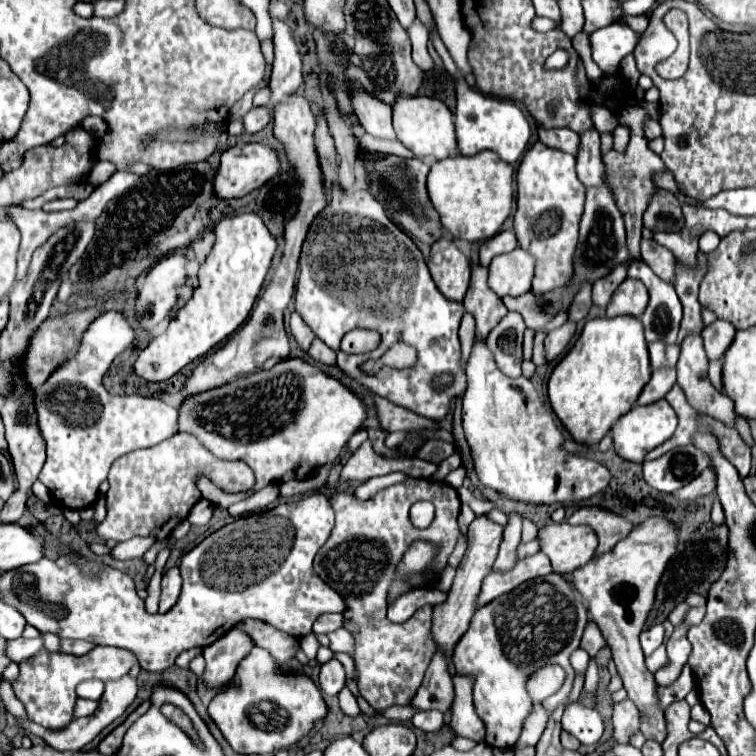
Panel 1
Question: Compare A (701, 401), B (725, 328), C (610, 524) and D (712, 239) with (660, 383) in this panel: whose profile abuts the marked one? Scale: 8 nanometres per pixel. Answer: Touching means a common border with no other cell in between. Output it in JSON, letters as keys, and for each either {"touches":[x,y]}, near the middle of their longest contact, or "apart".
{"A":{"touches":[676,375]},"B":"apart","C":"apart","D":"apart"}

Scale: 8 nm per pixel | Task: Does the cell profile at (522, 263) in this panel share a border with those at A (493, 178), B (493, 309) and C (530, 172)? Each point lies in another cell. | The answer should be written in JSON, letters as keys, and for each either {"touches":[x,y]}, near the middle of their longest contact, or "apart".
{"A":"apart","B":{"touches":[489,285]},"C":{"touches":[535,263]}}

